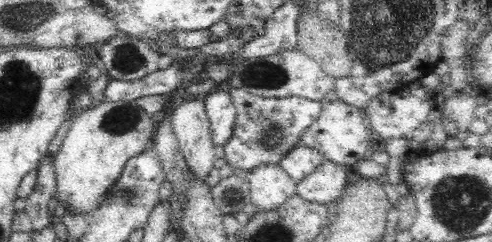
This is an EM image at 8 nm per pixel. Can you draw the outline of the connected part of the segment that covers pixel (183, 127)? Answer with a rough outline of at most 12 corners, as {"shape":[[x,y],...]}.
{"shape":[[204,100],[169,112],[190,172],[218,164]]}

